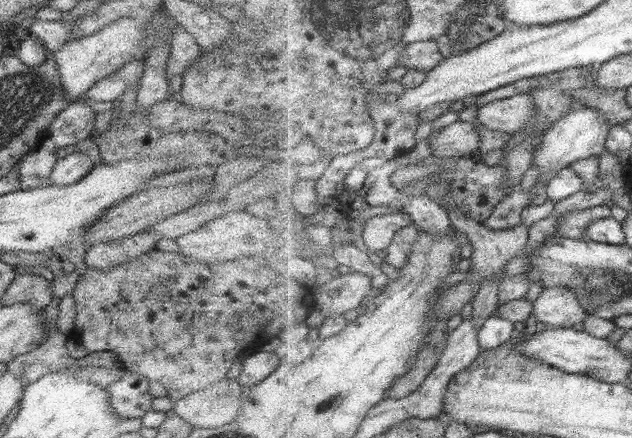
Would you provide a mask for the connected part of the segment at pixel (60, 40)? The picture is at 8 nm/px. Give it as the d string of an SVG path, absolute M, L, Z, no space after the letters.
M32 17L34 22L29 27L29 31L36 32L38 39L43 45L48 47L48 53L58 51L66 43L73 41L73 26L77 26L77 20L74 22L48 22Z

